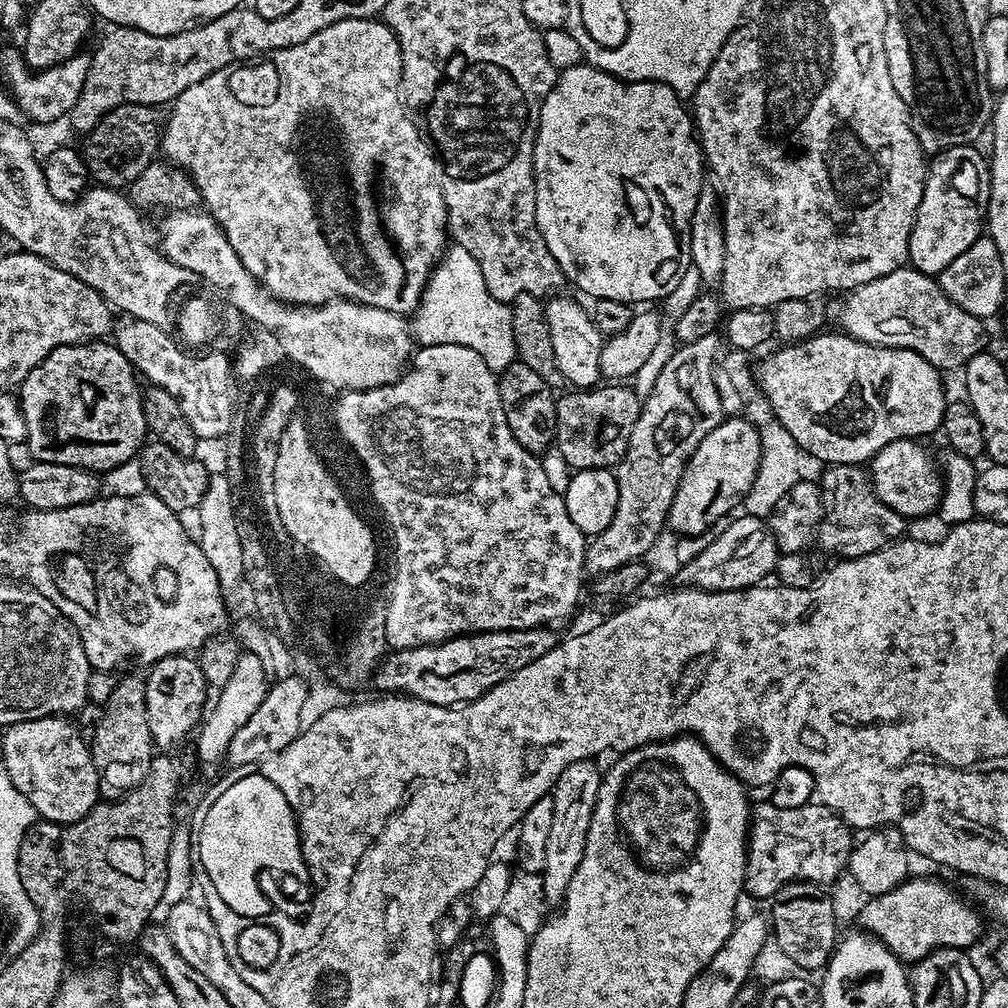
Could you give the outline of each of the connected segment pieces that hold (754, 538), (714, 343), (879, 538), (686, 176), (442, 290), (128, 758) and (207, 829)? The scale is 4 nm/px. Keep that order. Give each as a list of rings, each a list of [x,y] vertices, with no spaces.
[[[745,514],[738,516],[737,520],[729,519],[715,533],[717,536],[697,556],[692,556],[689,560],[687,557],[681,563],[674,577],[677,585],[685,588],[701,588],[703,592],[738,592],[763,585],[767,581],[764,579],[775,573],[776,560],[782,553],[776,547],[767,523],[754,516]]]
[[[712,333],[703,335],[695,342],[679,345],[659,371],[652,392],[641,405],[638,422],[631,431],[626,454],[614,470],[618,482],[618,508],[614,512],[614,518],[611,519],[610,526],[606,526],[606,530],[593,537],[585,547],[584,567],[589,575],[602,575],[625,565],[626,562],[643,559],[656,536],[665,529],[670,504],[688,460],[698,448],[698,443],[724,419],[714,378],[721,353],[718,337],[717,333]]]
[[[829,464],[823,469],[818,483],[822,490],[824,513],[822,514],[822,522],[816,531],[815,543],[818,548],[820,544],[822,551],[833,552],[836,558],[865,556],[866,554],[874,554],[874,550],[882,550],[887,544],[892,544],[905,535],[905,518],[896,513],[885,502],[882,502],[872,485],[871,476],[861,465]]]
[[[581,62],[563,69],[557,75],[556,85],[550,90],[550,94],[546,94],[546,98],[542,102],[542,110],[540,111],[540,125],[536,131],[536,145],[534,146],[534,154],[532,155],[532,173],[536,176],[536,221],[542,230],[542,238],[546,242],[546,246],[550,246],[550,254],[554,254],[554,258],[558,262],[558,266],[564,272],[565,281],[570,285],[577,284],[582,291],[588,295],[588,298],[601,300],[602,298],[614,298],[618,302],[626,302],[633,306],[644,306],[647,300],[667,301],[668,295],[676,289],[676,285],[680,283],[680,279],[684,277],[684,271],[691,265],[691,218],[696,214],[696,203],[698,202],[698,194],[701,188],[705,187],[706,180],[706,161],[702,155],[700,141],[697,133],[694,131],[694,120],[684,109],[681,93],[676,92],[670,86],[660,84],[657,80],[619,80],[616,76],[611,76],[608,72],[604,72],[601,68],[597,68],[591,62]]]
[[[458,246],[449,247],[444,259],[436,265],[414,319],[414,336],[421,345],[465,344],[478,350],[478,354],[482,354],[482,358],[490,365],[517,363],[511,307],[492,296],[482,276],[480,264]]]
[[[128,676],[116,684],[108,696],[108,705],[96,724],[96,733],[90,736],[92,761],[100,771],[100,795],[119,798],[133,792],[146,778],[152,765],[152,724],[146,706],[146,690],[141,677]]]
[[[257,773],[241,777],[234,788],[225,791],[216,802],[207,805],[207,812],[202,820],[200,838],[196,840],[196,854],[203,864],[212,883],[220,890],[221,896],[229,902],[233,915],[256,915],[268,910],[272,904],[261,889],[260,872],[274,870],[276,874],[292,874],[307,879],[308,862],[304,860],[303,844],[300,843],[300,831],[297,818],[286,796],[274,782]]]

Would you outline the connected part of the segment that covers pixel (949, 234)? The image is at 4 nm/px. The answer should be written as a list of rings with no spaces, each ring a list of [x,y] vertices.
[[[973,145],[954,146],[931,157],[928,174],[924,177],[922,202],[910,234],[908,259],[911,267],[936,278],[958,254],[966,254],[966,250],[974,246],[986,228],[991,185],[989,161],[978,154]]]

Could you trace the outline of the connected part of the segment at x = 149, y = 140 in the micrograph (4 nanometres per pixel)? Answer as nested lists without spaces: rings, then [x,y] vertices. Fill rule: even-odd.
[[[123,104],[107,112],[98,122],[98,126],[94,126],[94,130],[87,133],[88,145],[82,148],[82,152],[86,157],[91,179],[97,185],[117,190],[127,189],[134,182],[134,178],[138,178],[138,174],[146,170],[146,166],[154,163],[161,151],[162,112],[161,116],[160,112],[159,107],[150,104]]]

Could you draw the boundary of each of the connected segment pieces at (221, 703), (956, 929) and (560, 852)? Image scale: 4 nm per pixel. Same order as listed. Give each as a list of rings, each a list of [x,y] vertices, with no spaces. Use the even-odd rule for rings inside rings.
[[[243,651],[236,662],[233,674],[226,686],[219,689],[217,700],[209,707],[196,738],[198,738],[198,754],[206,762],[212,764],[223,761],[227,755],[229,744],[235,734],[250,720],[258,707],[265,701],[270,687],[269,676],[264,672],[262,662],[255,654]]]
[[[909,878],[894,890],[865,899],[860,908],[859,927],[887,944],[902,962],[926,958],[935,948],[971,949],[971,944],[983,934],[984,924],[980,921],[981,913],[957,889],[956,892],[940,880]]]
[[[595,759],[574,762],[560,769],[559,776],[554,780],[550,793],[554,802],[554,822],[551,823],[550,838],[547,839],[546,864],[542,873],[545,898],[552,906],[563,904],[564,891],[570,886],[570,878],[574,878],[574,870],[578,870],[578,862],[582,862],[582,854],[586,850],[590,818],[594,814],[602,779],[602,768],[596,763]]]

